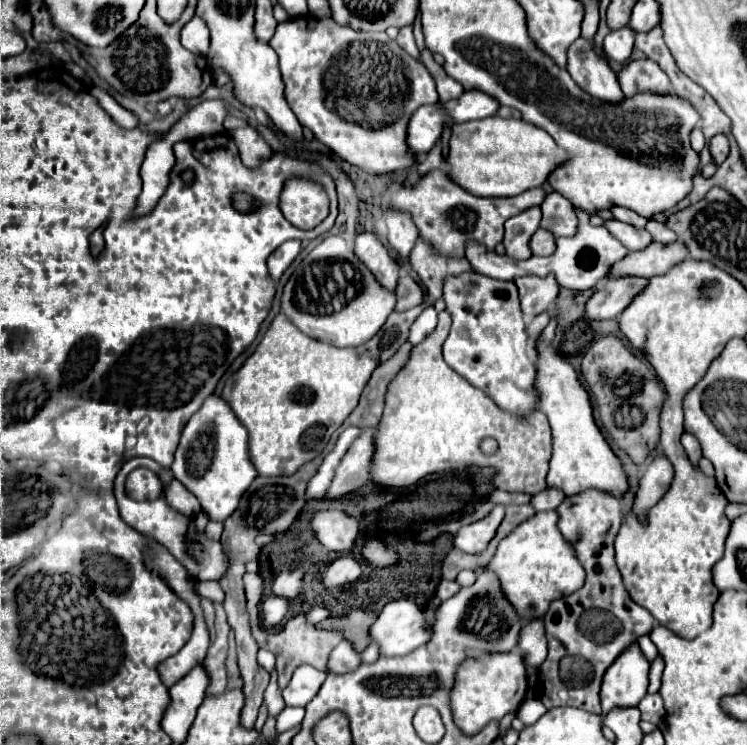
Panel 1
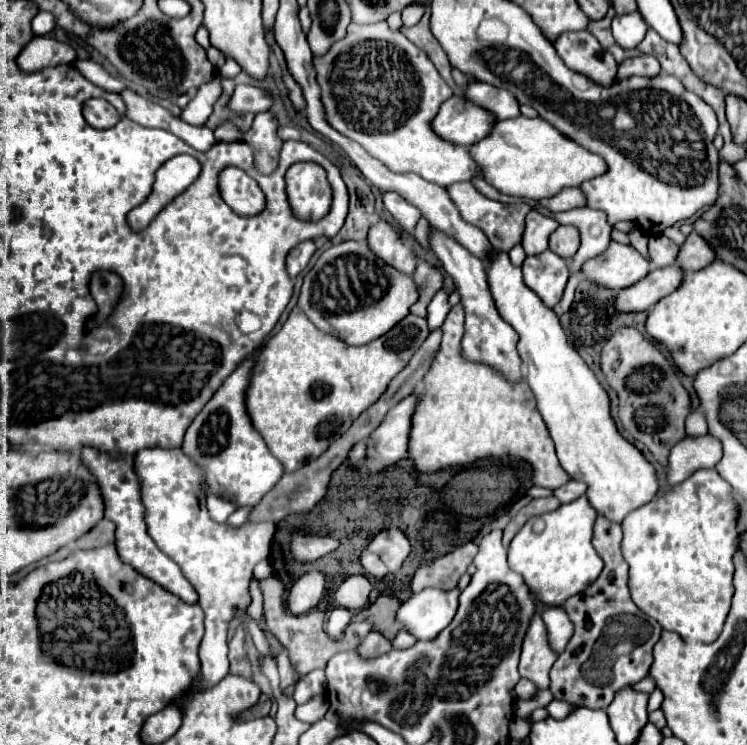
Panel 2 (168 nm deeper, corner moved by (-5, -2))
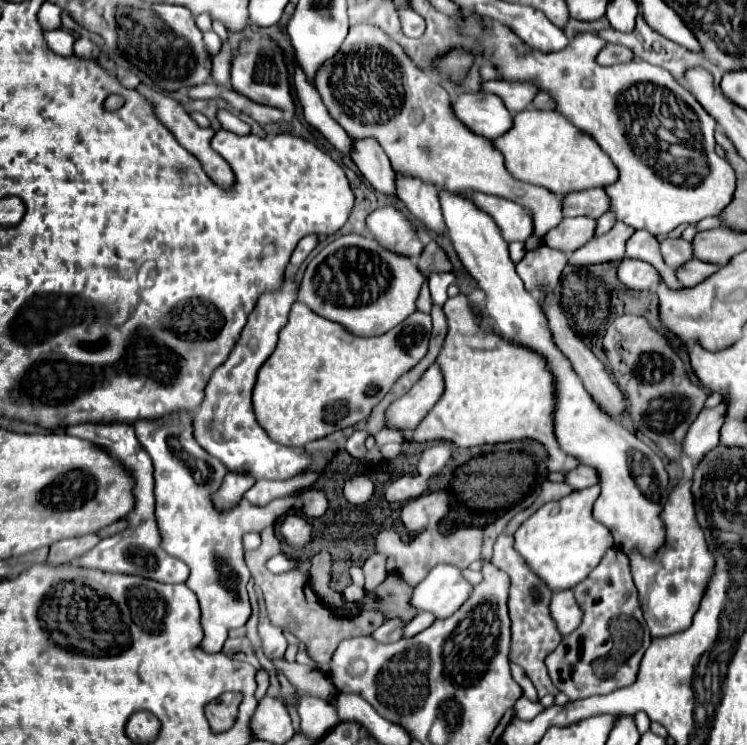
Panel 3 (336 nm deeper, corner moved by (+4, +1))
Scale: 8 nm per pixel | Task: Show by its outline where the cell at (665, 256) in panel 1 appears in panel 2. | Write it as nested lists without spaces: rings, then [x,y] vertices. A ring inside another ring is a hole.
[[[690,233],[678,251],[676,265],[682,271],[698,271],[712,261],[714,261],[714,251],[706,245],[706,241],[700,235]]]

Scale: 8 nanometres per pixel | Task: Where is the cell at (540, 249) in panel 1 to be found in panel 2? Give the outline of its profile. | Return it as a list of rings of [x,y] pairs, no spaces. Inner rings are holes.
[[[560,225],[552,235],[550,235],[550,251],[558,253],[564,259],[570,259],[578,245],[580,245],[580,235],[578,229],[574,229],[572,225]]]

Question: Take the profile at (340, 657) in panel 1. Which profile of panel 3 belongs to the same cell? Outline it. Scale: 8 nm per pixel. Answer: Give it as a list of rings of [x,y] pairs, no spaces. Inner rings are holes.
[[[393,618],[393,620],[387,620],[381,628],[377,628],[373,632],[373,638],[377,642],[397,642],[403,638],[403,628],[405,628],[405,622],[401,622],[399,618]]]

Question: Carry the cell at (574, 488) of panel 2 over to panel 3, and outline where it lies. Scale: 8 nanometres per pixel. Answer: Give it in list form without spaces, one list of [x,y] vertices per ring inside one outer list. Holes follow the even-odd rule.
[[[579,466],[567,474],[565,482],[571,484],[575,490],[581,490],[581,488],[599,484],[599,478],[597,478],[597,470],[593,470],[591,466]]]

